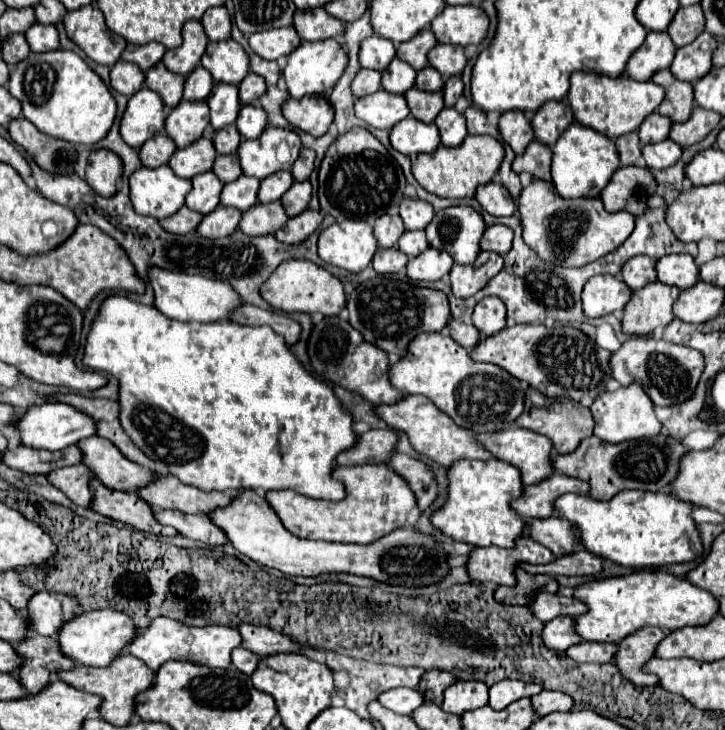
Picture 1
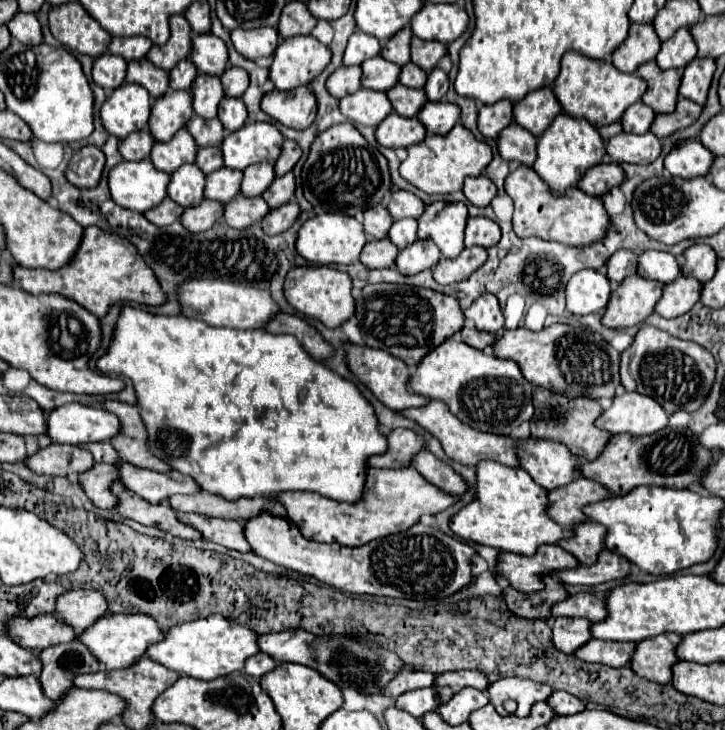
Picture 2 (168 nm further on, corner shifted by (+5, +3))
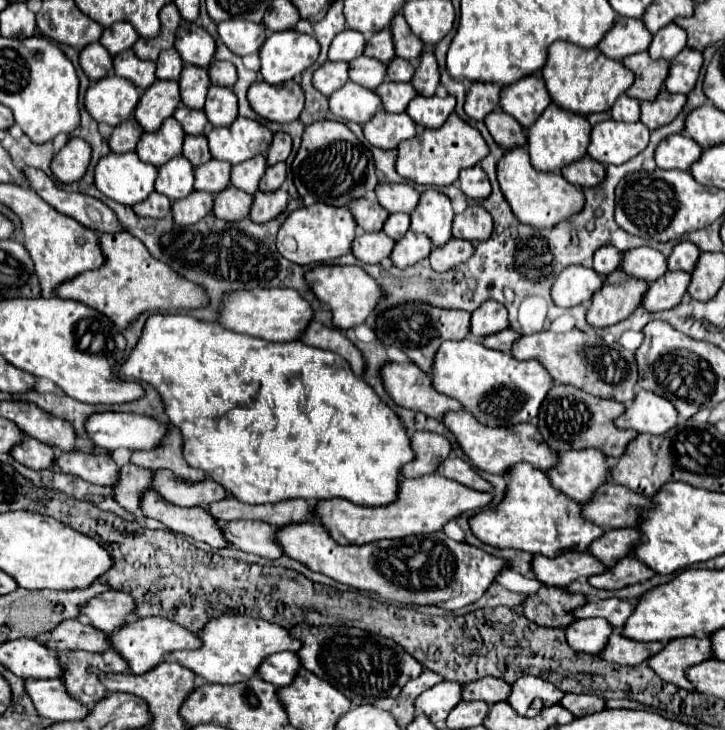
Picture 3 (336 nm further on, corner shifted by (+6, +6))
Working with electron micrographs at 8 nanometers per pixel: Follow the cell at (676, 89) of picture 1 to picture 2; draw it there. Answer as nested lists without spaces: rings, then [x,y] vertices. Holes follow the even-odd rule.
[[[646,62],[636,70],[636,74],[640,74],[648,84],[648,92],[642,96],[644,104],[648,104],[656,114],[670,114],[676,110],[680,88],[678,70],[660,70],[656,62]]]

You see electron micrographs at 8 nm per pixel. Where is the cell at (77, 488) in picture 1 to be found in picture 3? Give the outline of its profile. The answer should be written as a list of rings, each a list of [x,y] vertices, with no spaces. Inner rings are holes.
[[[127,463],[121,467],[121,485],[115,485],[115,499],[129,513],[137,513],[141,507],[141,497],[151,489],[153,471]]]

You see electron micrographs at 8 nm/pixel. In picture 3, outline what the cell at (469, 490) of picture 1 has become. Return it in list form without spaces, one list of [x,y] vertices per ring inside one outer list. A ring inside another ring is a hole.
[[[515,465],[507,475],[511,481],[507,485],[505,499],[495,509],[485,509],[469,521],[473,533],[483,543],[499,549],[513,547],[533,555],[539,553],[545,557],[557,557],[565,551],[587,553],[589,545],[605,533],[603,527],[587,521],[581,515],[579,503],[551,485],[547,473],[531,465]]]

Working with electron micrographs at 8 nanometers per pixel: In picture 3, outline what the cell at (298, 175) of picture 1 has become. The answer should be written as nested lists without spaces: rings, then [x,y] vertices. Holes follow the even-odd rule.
[[[275,133],[267,151],[267,163],[275,165],[279,161],[285,161],[289,153],[291,153],[291,137],[287,133]]]

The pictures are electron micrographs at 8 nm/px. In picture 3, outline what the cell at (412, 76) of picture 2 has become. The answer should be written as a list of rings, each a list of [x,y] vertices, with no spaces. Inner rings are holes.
[[[393,57],[393,61],[387,65],[387,77],[389,81],[411,81],[413,77],[413,65],[401,57]]]

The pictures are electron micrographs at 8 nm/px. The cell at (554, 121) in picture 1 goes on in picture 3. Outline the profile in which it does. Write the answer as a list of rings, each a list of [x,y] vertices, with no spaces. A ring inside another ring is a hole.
[[[537,73],[523,77],[521,81],[517,81],[517,85],[503,87],[499,99],[499,107],[515,117],[523,129],[529,129],[529,125],[537,121],[537,117],[547,109],[549,103],[551,97]]]

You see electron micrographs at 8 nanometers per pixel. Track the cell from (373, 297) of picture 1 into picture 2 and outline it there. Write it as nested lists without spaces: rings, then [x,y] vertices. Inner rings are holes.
[[[386,282],[368,284],[362,288],[362,294],[356,298],[354,318],[358,320],[358,328],[366,346],[386,350],[404,360],[410,372],[414,372],[418,360],[422,360],[430,348],[436,348],[442,344],[442,340],[450,338],[464,326],[464,314],[456,298],[430,288]]]

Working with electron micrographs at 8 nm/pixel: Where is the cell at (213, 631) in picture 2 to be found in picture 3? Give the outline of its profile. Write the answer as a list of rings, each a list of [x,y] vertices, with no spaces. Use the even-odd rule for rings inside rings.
[[[223,615],[219,619],[213,619],[205,625],[199,637],[203,641],[201,649],[173,653],[171,659],[185,665],[195,675],[203,677],[207,683],[223,683],[223,685],[249,681],[251,677],[257,675],[259,665],[273,653],[301,649],[301,641],[291,637],[291,633],[281,625],[245,615]]]

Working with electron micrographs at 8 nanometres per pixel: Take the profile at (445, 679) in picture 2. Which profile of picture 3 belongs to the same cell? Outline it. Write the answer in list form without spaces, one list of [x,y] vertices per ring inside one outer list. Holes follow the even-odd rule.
[[[485,677],[473,683],[467,683],[463,689],[465,701],[485,701],[487,705],[495,705],[499,701],[505,701],[511,693],[511,685],[497,679],[497,677]]]

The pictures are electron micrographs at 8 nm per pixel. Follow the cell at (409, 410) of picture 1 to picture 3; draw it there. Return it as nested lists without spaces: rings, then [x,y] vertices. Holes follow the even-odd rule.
[[[467,411],[447,413],[443,417],[443,423],[457,437],[471,463],[487,473],[505,475],[515,463],[531,463],[535,469],[541,471],[549,471],[557,465],[557,453],[549,449],[549,445],[543,441],[539,429],[533,423],[519,423],[511,427],[487,427]]]

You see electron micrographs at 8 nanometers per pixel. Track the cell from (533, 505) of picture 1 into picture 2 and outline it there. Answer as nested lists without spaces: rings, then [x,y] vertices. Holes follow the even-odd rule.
[[[578,476],[570,484],[554,488],[554,490],[548,492],[546,514],[554,522],[558,522],[560,526],[568,528],[572,524],[578,524],[578,522],[586,520],[586,516],[582,516],[582,506],[584,504],[598,502],[606,496],[608,496],[608,490],[602,488],[602,484],[598,484],[594,480],[588,480],[584,476]]]

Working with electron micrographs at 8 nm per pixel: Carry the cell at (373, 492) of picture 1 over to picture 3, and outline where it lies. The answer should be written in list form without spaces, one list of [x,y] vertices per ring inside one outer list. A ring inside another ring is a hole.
[[[429,475],[419,479],[401,481],[399,499],[387,507],[361,507],[347,499],[319,501],[321,523],[329,529],[331,537],[341,545],[365,545],[381,539],[403,539],[409,535],[429,535],[443,529],[445,523],[457,519],[465,511],[485,509],[493,501],[493,493],[481,493],[469,489],[443,475]]]

